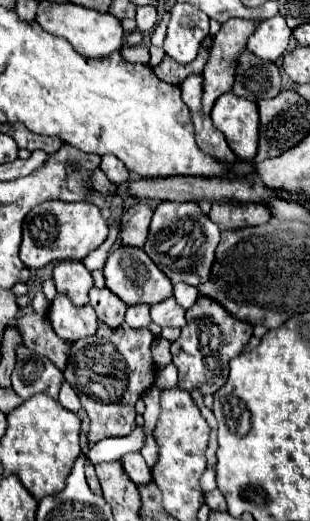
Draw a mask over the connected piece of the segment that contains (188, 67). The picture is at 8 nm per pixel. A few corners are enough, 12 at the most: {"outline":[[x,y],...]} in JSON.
{"outline":[[201,46],[191,64],[173,62],[165,56],[157,78],[179,86],[187,76],[201,74],[211,48]]}

